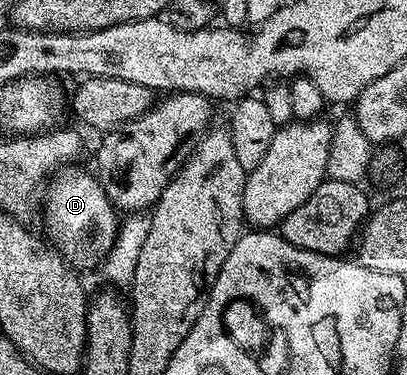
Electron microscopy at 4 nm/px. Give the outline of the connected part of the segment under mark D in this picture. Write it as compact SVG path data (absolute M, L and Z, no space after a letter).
M69 164L55 173L54 186L48 194L44 208L44 218L48 221L49 235L47 234L47 237L73 270L77 272L95 271L110 252L110 248L114 248L118 214L109 202L97 175L92 172L87 174L86 171L79 170L76 166L78 165Z

